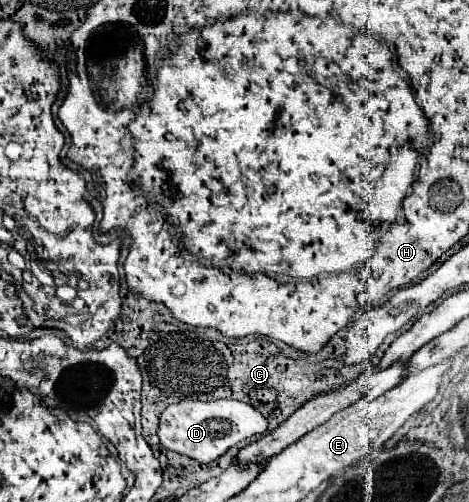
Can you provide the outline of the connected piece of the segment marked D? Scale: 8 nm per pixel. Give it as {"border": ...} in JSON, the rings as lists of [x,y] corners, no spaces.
{"border":[[[182,400],[168,406],[160,416],[158,438],[164,448],[190,456],[202,464],[220,458],[228,448],[238,442],[266,432],[266,418],[250,404],[238,400],[214,400],[214,402],[194,402]]]}

